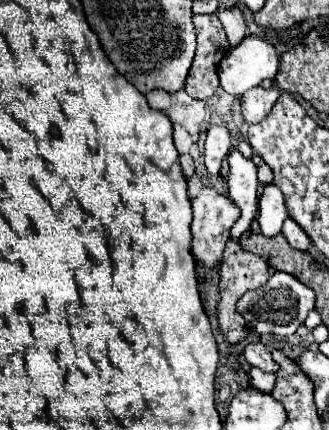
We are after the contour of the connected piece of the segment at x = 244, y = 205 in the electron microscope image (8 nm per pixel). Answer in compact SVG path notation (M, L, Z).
M232 150L228 156L230 162L230 174L228 174L228 196L240 206L242 216L232 226L232 236L240 238L244 230L250 228L250 224L258 216L258 176L256 166L252 160L246 160L238 150Z

